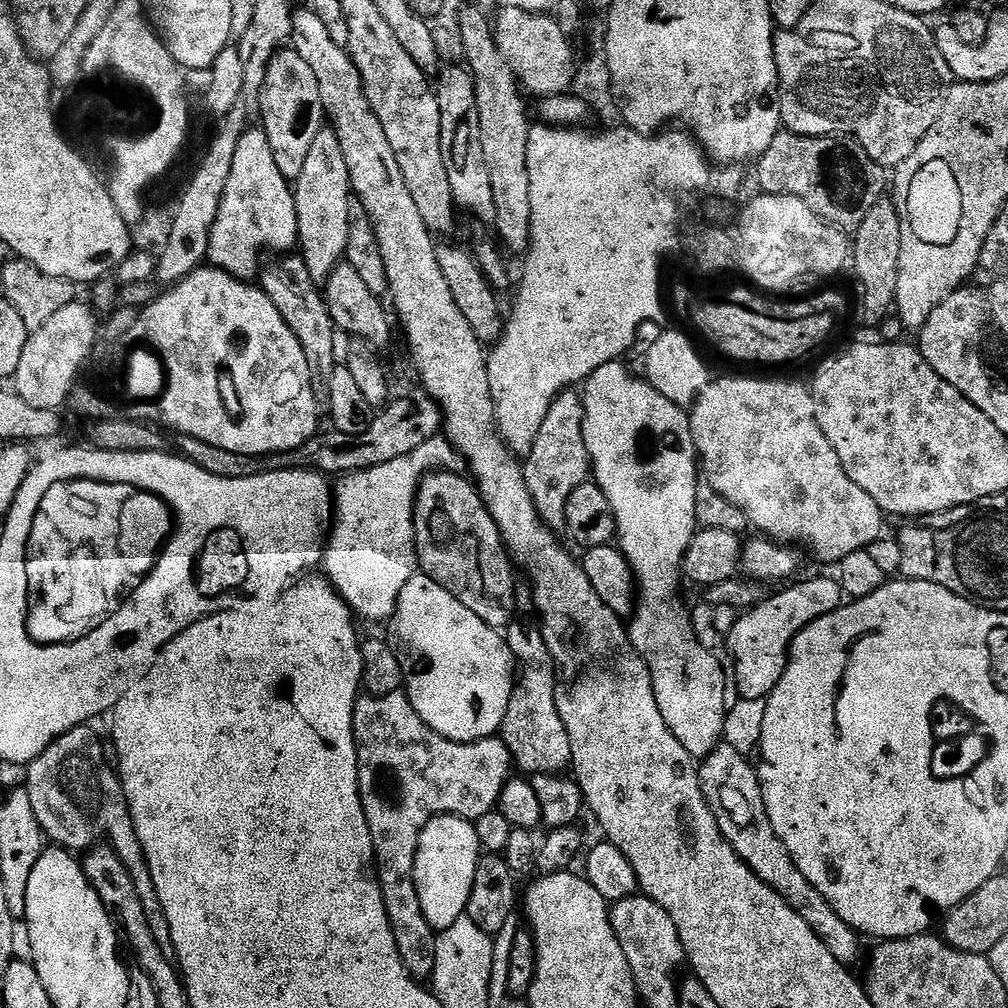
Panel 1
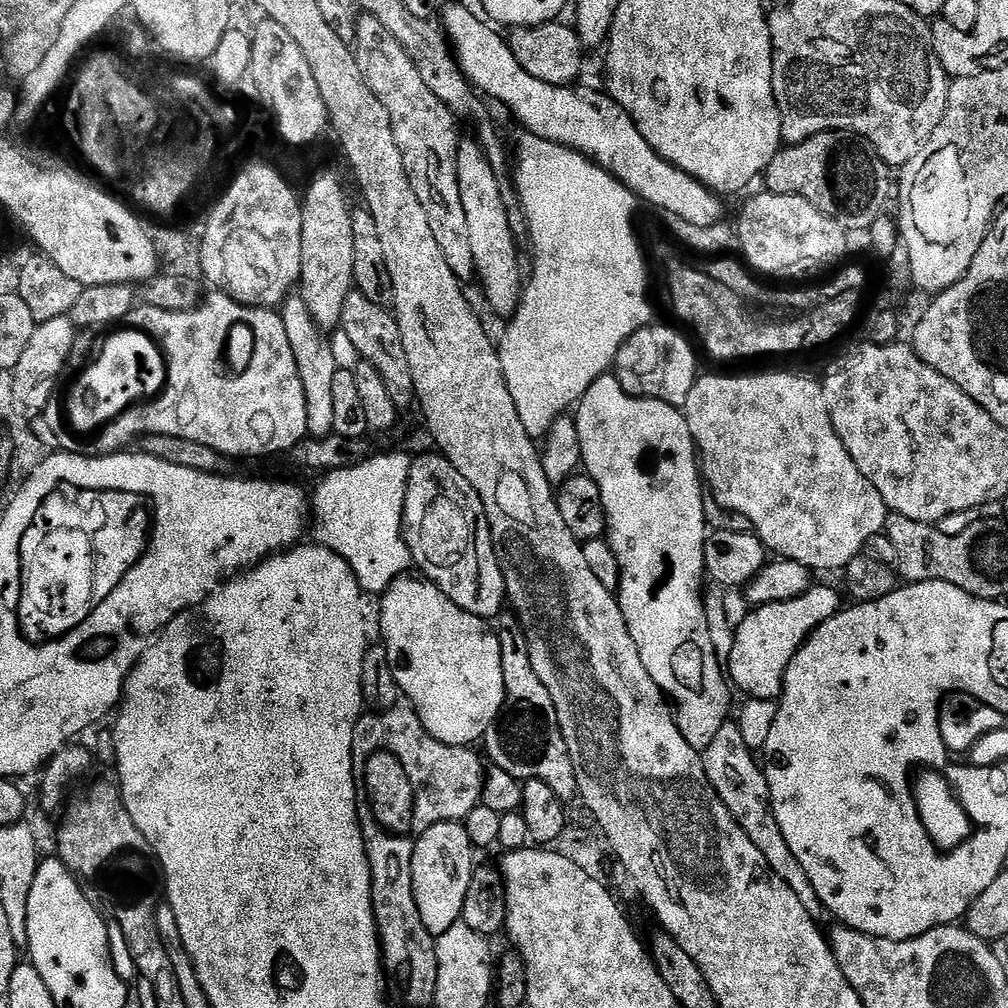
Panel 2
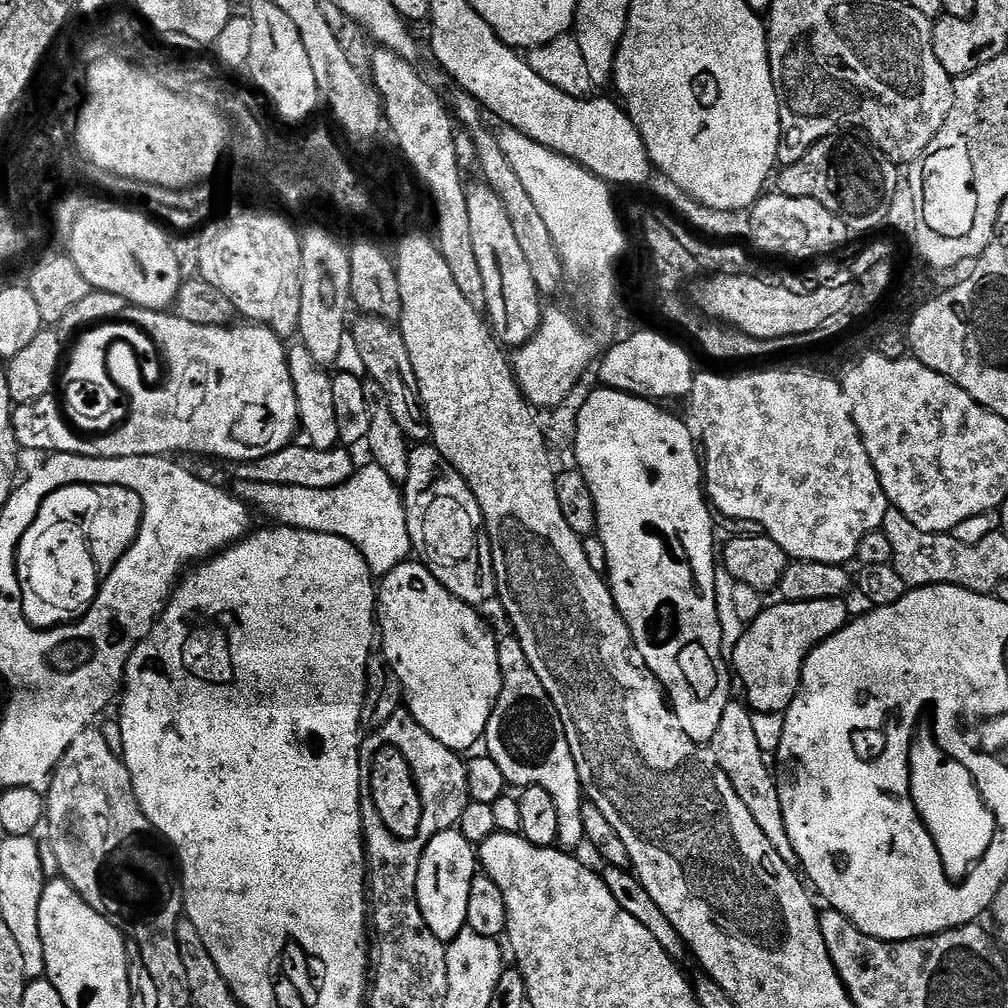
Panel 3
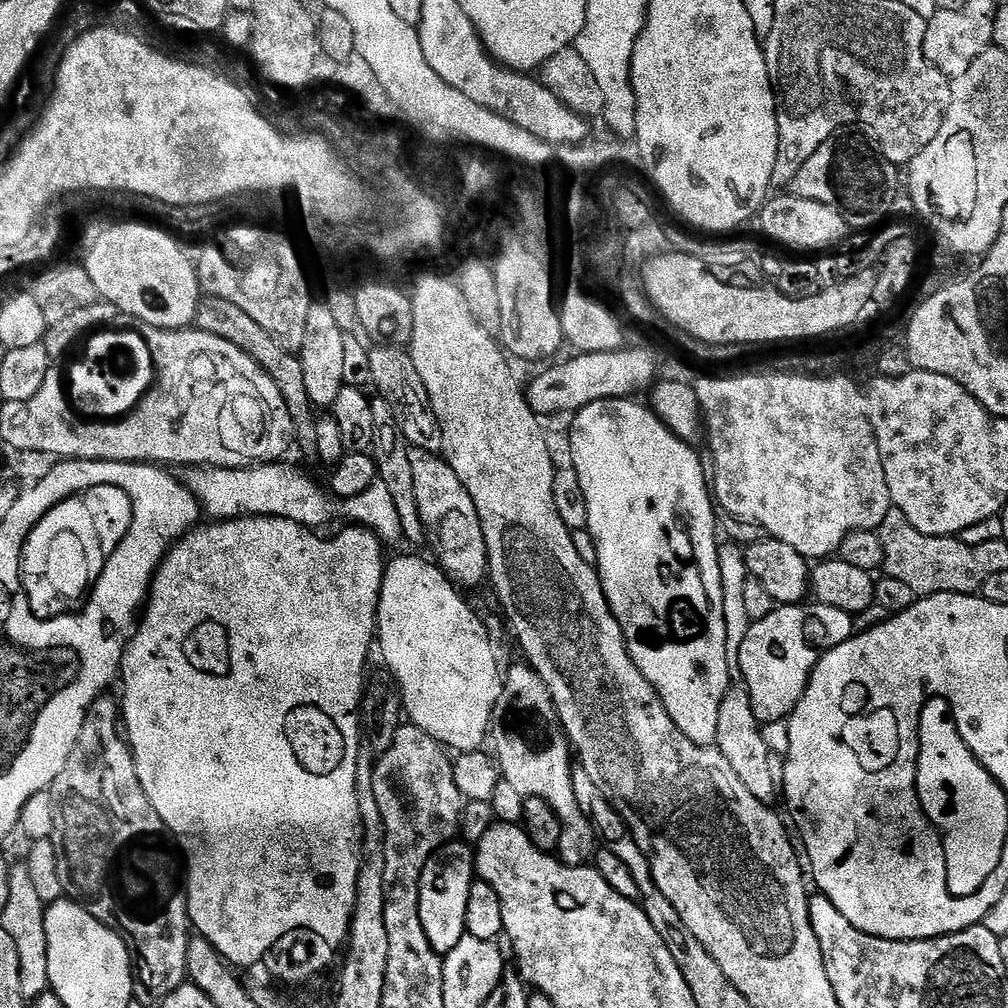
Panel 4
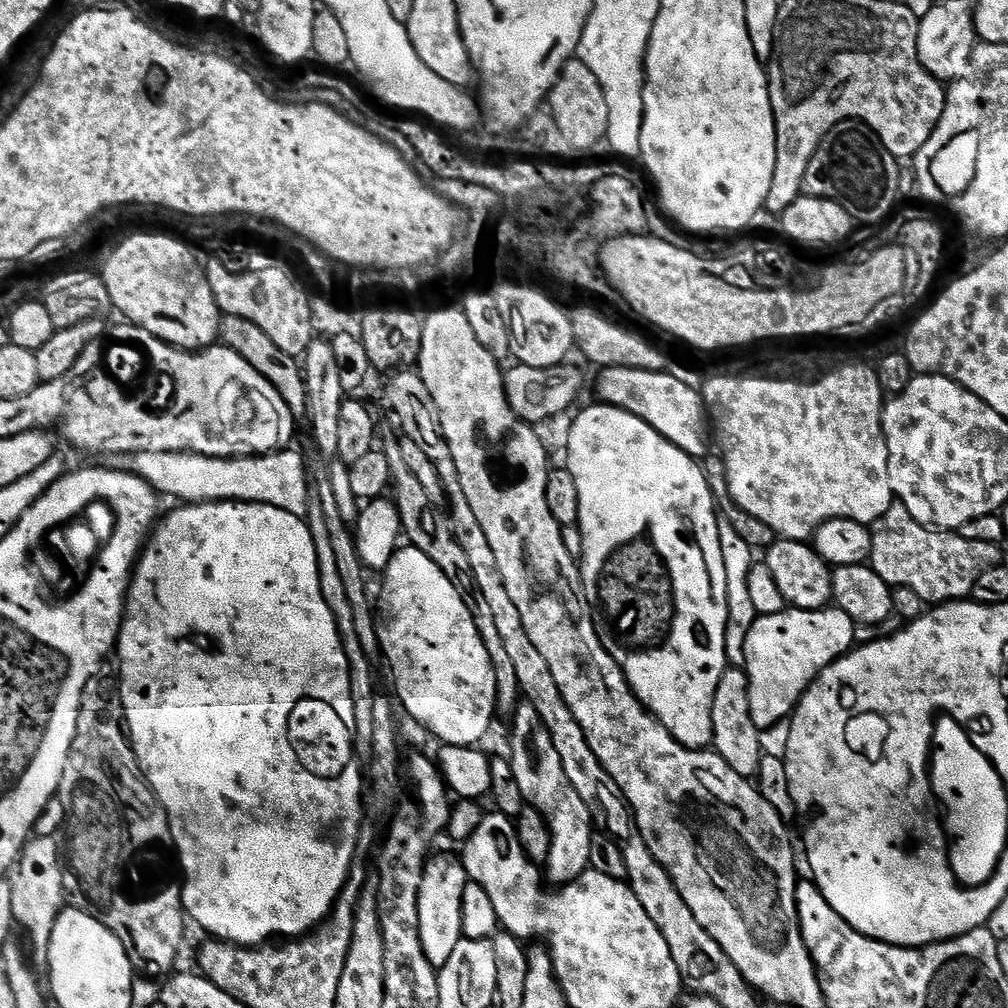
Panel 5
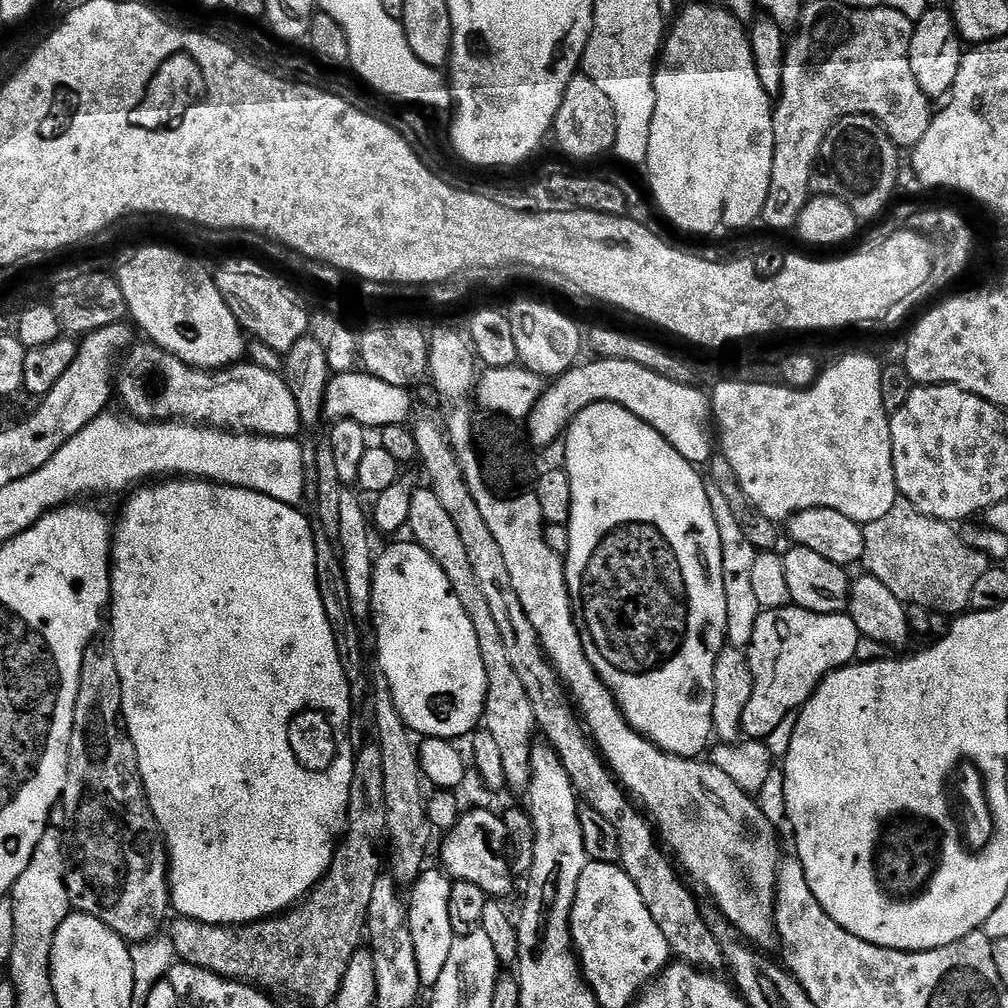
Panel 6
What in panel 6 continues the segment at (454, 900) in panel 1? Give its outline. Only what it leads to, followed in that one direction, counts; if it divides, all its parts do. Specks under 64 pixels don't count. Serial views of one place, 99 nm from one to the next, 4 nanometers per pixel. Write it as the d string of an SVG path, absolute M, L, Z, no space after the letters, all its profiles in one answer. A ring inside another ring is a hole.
M429 870L411 885L412 900L407 901L410 934L414 938L414 954L418 958L418 974L421 985L434 986L442 978L442 966L450 958L454 933L450 926L450 890L453 881L443 870Z

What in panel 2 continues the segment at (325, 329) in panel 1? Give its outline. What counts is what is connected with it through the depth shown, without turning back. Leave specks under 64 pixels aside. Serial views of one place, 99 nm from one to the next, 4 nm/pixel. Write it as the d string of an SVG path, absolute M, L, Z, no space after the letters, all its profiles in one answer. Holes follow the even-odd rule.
M299 294L289 295L280 305L282 326L286 326L286 338L290 338L290 350L294 350L294 362L298 362L298 378L302 378L302 394L306 394L306 422L308 436L331 436L334 433L334 374L338 367L336 352L327 340L325 329L310 318L310 309Z

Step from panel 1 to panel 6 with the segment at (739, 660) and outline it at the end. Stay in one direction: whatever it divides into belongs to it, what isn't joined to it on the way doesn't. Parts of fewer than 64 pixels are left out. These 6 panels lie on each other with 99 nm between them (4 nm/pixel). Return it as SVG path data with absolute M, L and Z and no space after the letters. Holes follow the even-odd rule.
M795 606L761 611L754 626L754 638L746 649L750 670L754 674L754 690L750 694L750 703L746 705L746 714L743 715L743 735L749 741L764 742L787 715L804 707L830 672L847 668L857 659L856 651L860 644L862 645L862 637L858 626L854 626L854 622L843 612L818 614Z

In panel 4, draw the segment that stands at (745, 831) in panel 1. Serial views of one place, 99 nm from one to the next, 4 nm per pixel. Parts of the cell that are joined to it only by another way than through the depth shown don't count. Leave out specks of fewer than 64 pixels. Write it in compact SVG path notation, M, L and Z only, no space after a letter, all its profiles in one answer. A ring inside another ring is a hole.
M743 686L729 687L726 698L722 698L722 707L718 709L718 734L715 747L720 749L726 762L730 762L734 774L738 774L742 786L754 794L763 804L771 805L772 799L778 796L778 776L772 773L770 753L763 742L761 723L756 719L750 706L750 694ZM737 687L737 688L736 688ZM770 760L770 761L768 761Z

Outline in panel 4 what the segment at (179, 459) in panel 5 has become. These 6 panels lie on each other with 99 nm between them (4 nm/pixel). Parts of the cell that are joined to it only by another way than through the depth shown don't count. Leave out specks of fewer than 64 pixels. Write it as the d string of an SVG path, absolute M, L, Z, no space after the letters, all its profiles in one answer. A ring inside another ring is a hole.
M288 462L274 464L254 464L251 468L210 468L196 466L186 477L188 488L196 496L201 509L208 512L213 521L238 520L241 516L273 516L274 518L286 518L290 522L298 522L304 528L320 530L320 527L335 514L336 508L333 497L323 488L319 488L310 477L296 468L291 468Z

